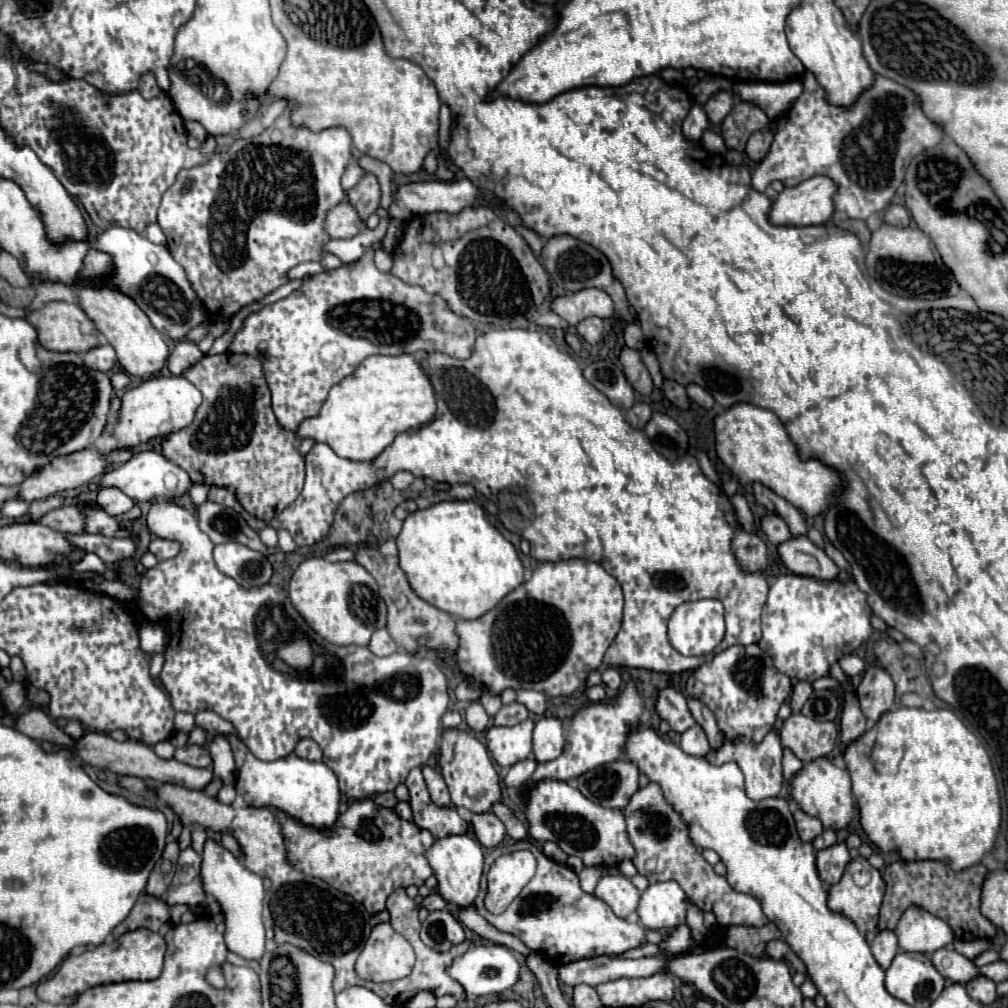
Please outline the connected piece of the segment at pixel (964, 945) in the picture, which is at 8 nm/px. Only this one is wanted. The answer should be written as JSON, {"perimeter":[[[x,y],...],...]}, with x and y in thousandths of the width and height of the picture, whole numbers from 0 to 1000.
{"perimeter":[[[946,933],[946,940],[948,940],[948,944],[952,944],[954,948],[966,952],[966,950],[970,950],[976,942],[982,940],[982,935],[980,935],[980,933],[962,933],[962,935]]]}

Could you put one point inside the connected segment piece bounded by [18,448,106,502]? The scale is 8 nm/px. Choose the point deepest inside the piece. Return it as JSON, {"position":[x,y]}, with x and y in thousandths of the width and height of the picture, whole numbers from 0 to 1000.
{"position":[65,468]}

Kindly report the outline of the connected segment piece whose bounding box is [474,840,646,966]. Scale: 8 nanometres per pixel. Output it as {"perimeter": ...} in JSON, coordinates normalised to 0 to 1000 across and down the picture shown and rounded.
{"perimeter":[[[516,833],[506,837],[504,845],[510,843],[526,843],[534,853],[532,869],[520,879],[514,891],[504,899],[502,905],[490,909],[480,901],[482,889],[482,871],[478,883],[470,895],[476,909],[480,909],[488,919],[498,925],[506,925],[514,929],[522,940],[532,946],[538,946],[550,958],[558,958],[563,954],[571,954],[583,948],[593,946],[613,946],[617,948],[621,942],[633,940],[641,937],[641,923],[633,915],[623,915],[619,911],[609,909],[607,901],[589,887],[583,887],[575,881],[573,869],[562,859],[544,851],[536,841],[532,841],[524,833]]]}

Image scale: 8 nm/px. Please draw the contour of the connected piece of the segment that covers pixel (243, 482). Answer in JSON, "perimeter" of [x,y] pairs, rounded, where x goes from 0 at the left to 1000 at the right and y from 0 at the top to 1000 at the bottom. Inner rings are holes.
{"perimeter":[[[222,349],[202,353],[190,365],[185,365],[181,373],[194,381],[202,399],[194,405],[190,421],[163,435],[163,452],[188,470],[190,466],[198,468],[202,480],[226,484],[248,512],[258,516],[274,514],[300,488],[302,454],[296,448],[300,437],[294,429],[280,425],[270,409],[260,357]]]}

